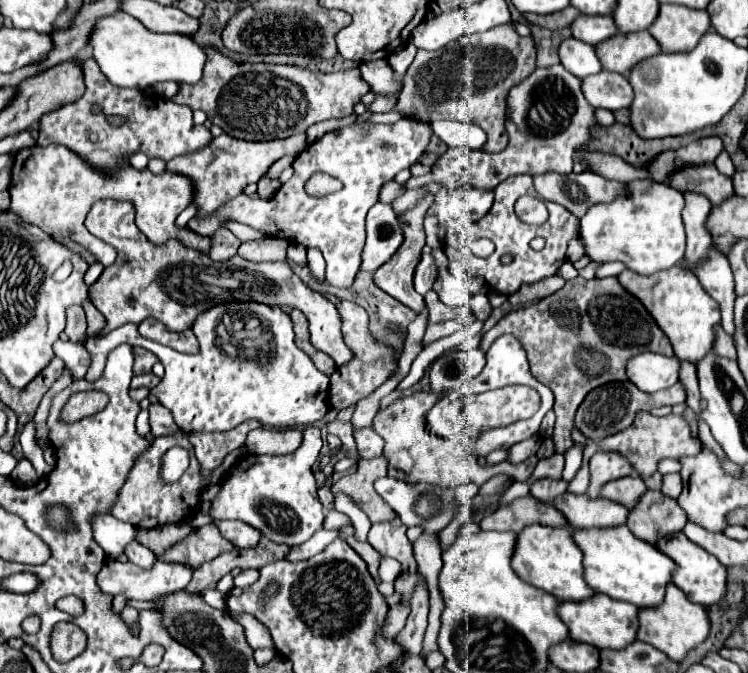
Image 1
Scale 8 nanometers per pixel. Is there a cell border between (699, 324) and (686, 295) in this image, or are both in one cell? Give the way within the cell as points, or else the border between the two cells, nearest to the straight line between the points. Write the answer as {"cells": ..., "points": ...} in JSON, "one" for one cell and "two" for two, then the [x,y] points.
{"cells":"one","points":[[691,313]]}

